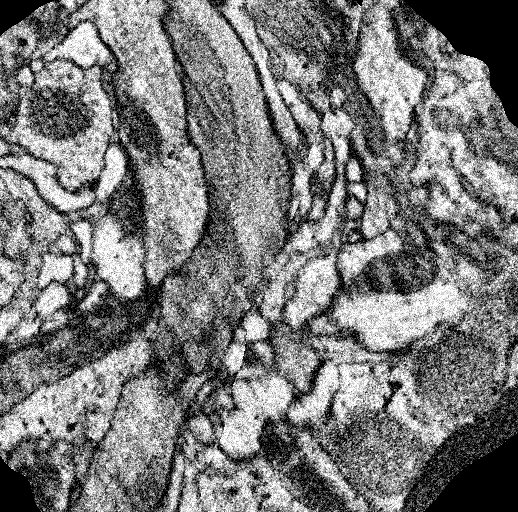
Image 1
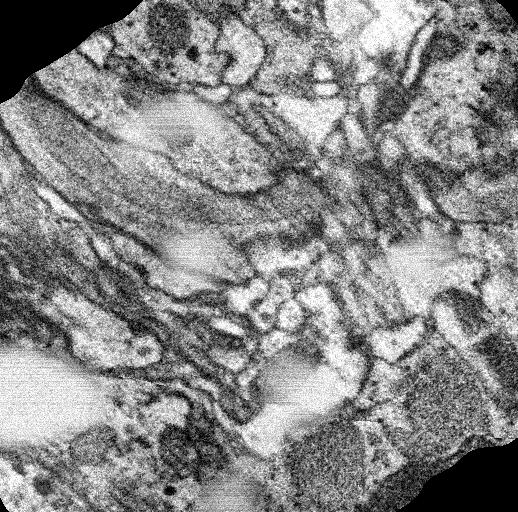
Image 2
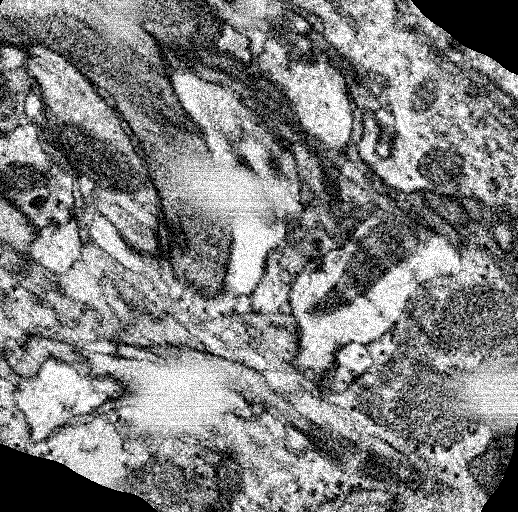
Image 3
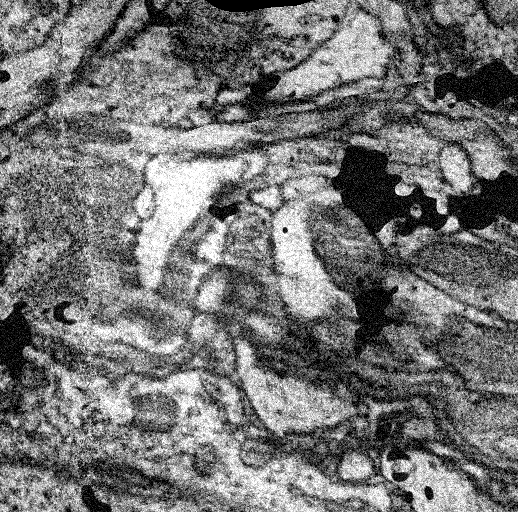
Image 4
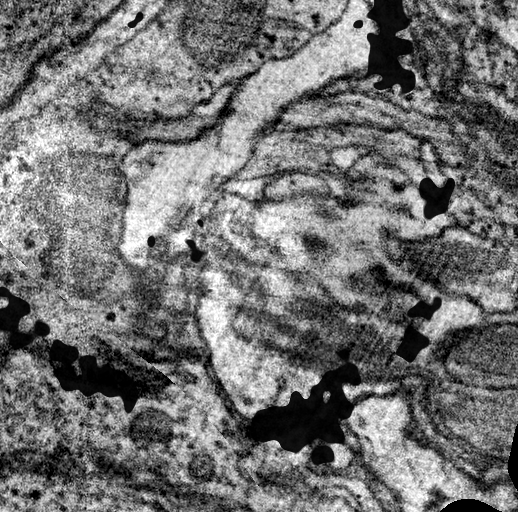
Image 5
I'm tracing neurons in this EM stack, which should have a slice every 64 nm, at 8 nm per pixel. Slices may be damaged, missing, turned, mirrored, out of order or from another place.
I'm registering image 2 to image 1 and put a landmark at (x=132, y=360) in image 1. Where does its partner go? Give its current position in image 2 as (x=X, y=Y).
(x=389, y=159)

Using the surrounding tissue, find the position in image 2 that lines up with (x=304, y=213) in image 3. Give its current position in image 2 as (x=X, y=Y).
(x=236, y=308)

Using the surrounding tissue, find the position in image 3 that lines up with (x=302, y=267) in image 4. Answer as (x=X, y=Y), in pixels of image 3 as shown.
(x=241, y=228)

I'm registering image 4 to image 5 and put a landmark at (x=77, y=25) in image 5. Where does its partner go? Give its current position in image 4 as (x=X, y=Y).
(x=73, y=40)

